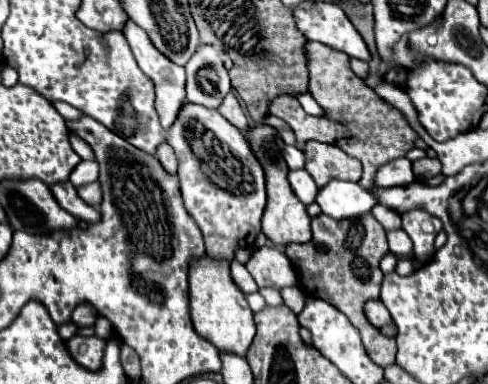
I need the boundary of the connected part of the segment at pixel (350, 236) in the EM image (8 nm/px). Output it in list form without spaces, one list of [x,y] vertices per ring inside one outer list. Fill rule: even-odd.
[[[372,212],[362,214],[358,218],[334,220],[326,214],[318,214],[312,218],[312,242],[310,244],[290,244],[286,246],[286,256],[292,260],[294,268],[300,272],[302,286],[310,296],[320,298],[336,306],[348,320],[358,328],[366,354],[372,362],[386,368],[396,358],[396,340],[380,334],[378,328],[366,322],[362,314],[362,302],[380,296],[380,282],[382,270],[380,260],[388,254],[386,232],[372,216]],[[316,242],[316,244],[314,244]]]

